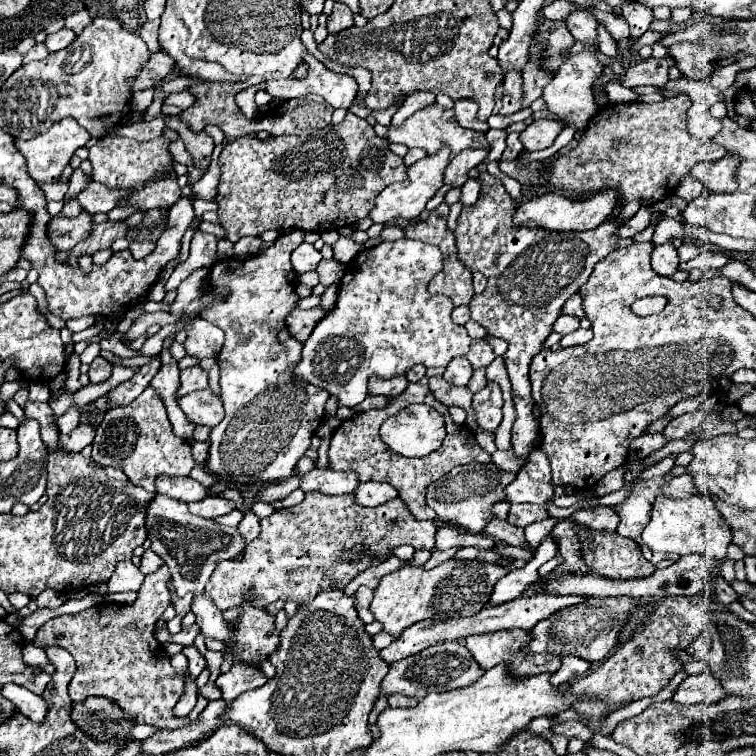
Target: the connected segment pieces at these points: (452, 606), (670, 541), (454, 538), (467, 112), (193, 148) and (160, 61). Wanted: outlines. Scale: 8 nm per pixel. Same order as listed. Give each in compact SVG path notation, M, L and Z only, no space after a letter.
M447 560L431 570L407 564L383 576L381 584L375 588L371 612L375 620L383 624L383 630L393 636L399 636L405 628L427 618L447 620L453 616L473 616L473 612L485 608L485 604L491 598L493 586L497 584L499 578L503 578L509 572L511 568L507 566L479 560Z
M701 494L683 500L657 498L651 522L643 532L643 540L653 552L679 554L679 556L701 554L709 560L725 560L731 538L733 538L733 528L725 522L721 512L715 510L713 502Z
M443 526L437 530L437 550L447 550L453 546L475 546L489 550L495 546L495 540L485 534L471 534L455 526Z
M459 98L459 100L455 100L455 120L461 126L471 128L475 132L487 132L489 126L487 126L487 122L477 120L477 110L479 110L479 106L471 98Z
M165 116L165 126L171 128L171 130L175 130L175 132L179 134L179 138L185 142L189 154L193 156L197 168L209 168L211 152L213 152L215 144L213 144L213 138L211 138L205 130L201 130L199 134L195 134L195 132L191 132L191 128L189 128L183 120L179 120L177 116Z
M161 50L157 54L151 54L145 68L141 68L141 74L133 80L133 92L153 86L155 82L161 80L161 76L169 76L173 66L175 66L175 60L167 52Z

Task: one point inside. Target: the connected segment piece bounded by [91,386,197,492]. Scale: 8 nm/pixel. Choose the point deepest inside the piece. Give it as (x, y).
(138, 439)

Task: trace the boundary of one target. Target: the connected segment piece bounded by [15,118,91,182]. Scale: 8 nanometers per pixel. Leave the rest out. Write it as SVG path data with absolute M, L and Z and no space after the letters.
M65 118L57 124L53 124L53 128L49 128L49 132L33 138L33 140L21 140L17 138L15 140L15 146L17 150L27 158L27 164L29 164L29 176L37 182L57 182L63 168L69 164L69 160L73 158L75 150L85 146L87 140L89 140L89 132L85 132L85 128L81 128L77 124L77 120L73 118Z

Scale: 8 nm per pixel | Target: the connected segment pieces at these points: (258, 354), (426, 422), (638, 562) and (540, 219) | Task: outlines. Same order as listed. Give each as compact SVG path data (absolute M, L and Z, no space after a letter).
M299 230L281 234L271 248L259 252L257 256L247 260L221 260L211 268L211 282L215 286L227 286L231 294L225 298L225 302L213 304L201 314L201 318L225 332L225 344L217 356L217 364L221 368L221 400L225 406L225 418L211 430L207 468L217 478L223 478L235 486L279 482L283 478L287 480L293 474L297 460L311 446L311 438L325 416L323 406L329 394L319 386L311 386L305 380L295 378L291 372L301 360L303 344L287 332L285 324L285 318L297 308L299 302L295 284L287 280L287 274L293 270L291 254L303 242L303 236L305 234Z
M413 404L403 410L399 410L395 416L387 418L381 426L381 438L385 444L407 458L423 458L437 450L445 438L444 418L435 408L426 404Z
M579 528L579 538L581 538L583 558L585 558L585 564L589 566L589 572L597 572L599 576L609 576L615 580L617 578L627 580L627 578L649 576L655 570L655 566L643 558L641 548L633 540L623 538L617 532L599 532L591 528Z
M555 190L545 192L541 196L535 196L535 198L523 202L513 216L513 224L523 226L529 222L535 222L537 226L543 226L549 230L595 230L599 224L603 224L613 214L613 210L617 206L617 196L619 194L615 190L603 190L603 192L597 192L587 198L569 198Z

